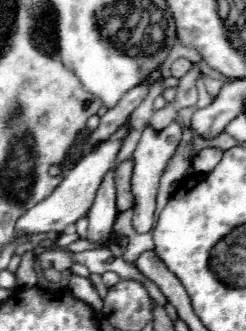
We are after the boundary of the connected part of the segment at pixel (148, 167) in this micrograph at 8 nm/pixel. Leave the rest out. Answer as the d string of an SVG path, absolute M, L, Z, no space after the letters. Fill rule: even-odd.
M180 122L168 124L164 130L154 130L152 126L146 126L140 142L134 150L134 174L132 174L132 192L136 196L134 202L134 230L136 232L150 232L154 226L154 208L156 208L156 192L158 192L158 182L160 176L168 164L168 160L174 156L180 140L182 140L184 126Z

